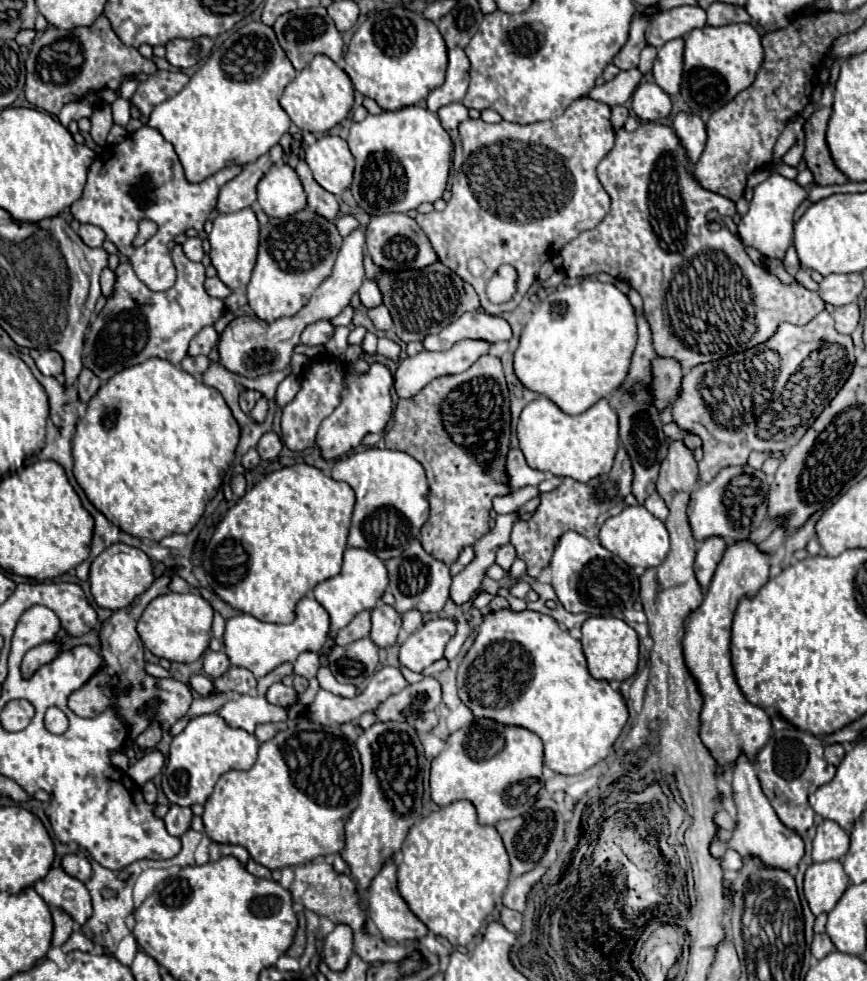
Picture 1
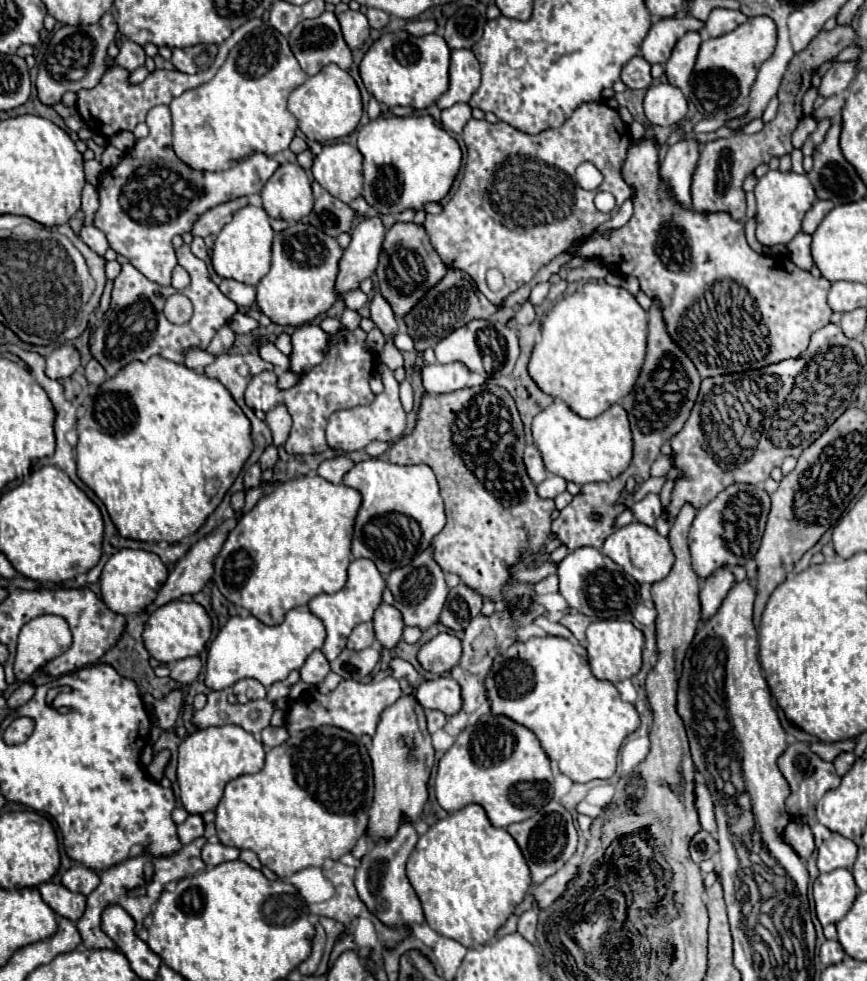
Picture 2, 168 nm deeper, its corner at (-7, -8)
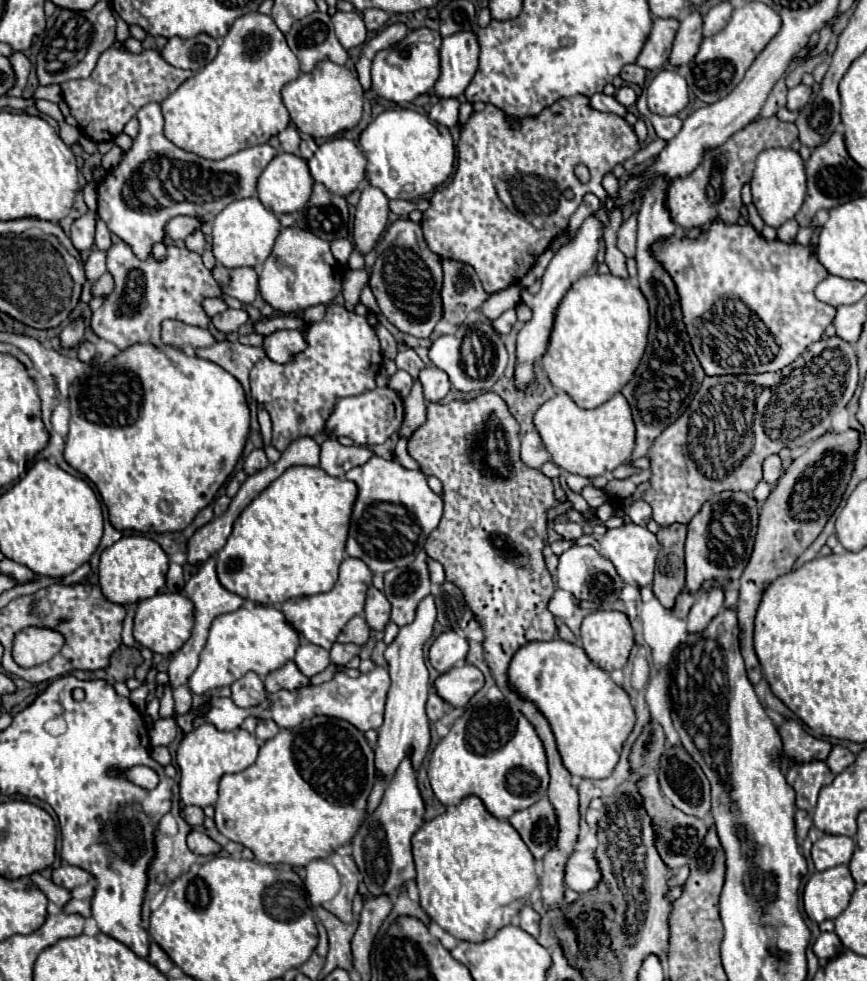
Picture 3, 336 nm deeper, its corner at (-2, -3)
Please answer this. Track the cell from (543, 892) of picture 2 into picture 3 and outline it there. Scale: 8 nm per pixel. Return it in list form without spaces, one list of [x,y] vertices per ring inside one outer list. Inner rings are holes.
[[[594,850],[572,852],[564,866],[564,884],[576,892],[592,890],[600,880],[600,872],[594,860]]]

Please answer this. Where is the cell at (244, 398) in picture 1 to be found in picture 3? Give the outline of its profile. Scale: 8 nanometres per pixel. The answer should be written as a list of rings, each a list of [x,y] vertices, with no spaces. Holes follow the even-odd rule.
[[[330,304],[326,308],[326,316],[322,318],[322,322],[310,324],[306,328],[306,342],[308,342],[308,348],[296,354],[292,364],[280,366],[280,364],[274,364],[270,358],[262,358],[260,362],[256,362],[254,370],[250,372],[252,397],[260,404],[264,404],[264,408],[270,412],[272,428],[274,428],[272,446],[280,452],[298,438],[320,434],[336,400],[344,396],[356,396],[356,394],[376,388],[374,378],[382,364],[382,352],[380,352],[376,330],[368,324],[364,316],[352,314],[344,306],[338,306],[338,304]]]

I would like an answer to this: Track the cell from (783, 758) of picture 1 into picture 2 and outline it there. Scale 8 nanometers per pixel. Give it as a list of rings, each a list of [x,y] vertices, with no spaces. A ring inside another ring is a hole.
[[[795,743],[789,745],[787,751],[779,757],[779,769],[783,773],[783,777],[789,781],[791,785],[791,795],[787,799],[787,811],[795,821],[807,823],[807,825],[815,825],[817,817],[815,817],[815,807],[817,801],[831,789],[839,787],[839,776],[835,773],[833,763],[827,763],[823,759],[819,759],[807,743]]]

